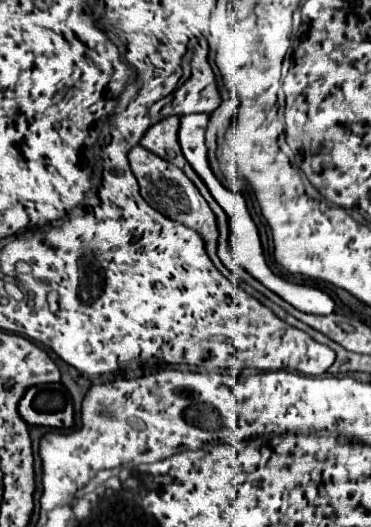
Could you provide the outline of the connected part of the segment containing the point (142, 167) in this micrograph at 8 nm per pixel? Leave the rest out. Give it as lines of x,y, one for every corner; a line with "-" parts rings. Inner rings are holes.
135,146
129,152
129,162
131,162
131,170
139,182
141,188
141,196
161,214
165,214
171,220
177,220
189,228
193,228
195,232
201,234
201,238
205,240
205,250
211,258
211,262
215,264
215,268
219,272
223,272
223,262
217,256
217,224
215,224
215,214
209,208
209,204
205,202
205,198
199,194
199,190
195,188
195,184
183,174
183,170
179,170
175,164
159,158
157,154
145,150
143,146

